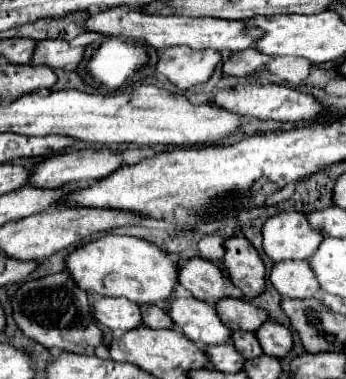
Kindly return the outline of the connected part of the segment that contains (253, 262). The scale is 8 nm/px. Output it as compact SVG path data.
M232 236L224 240L224 258L228 278L236 288L242 290L244 298L254 298L264 290L264 264L252 244L242 236Z

